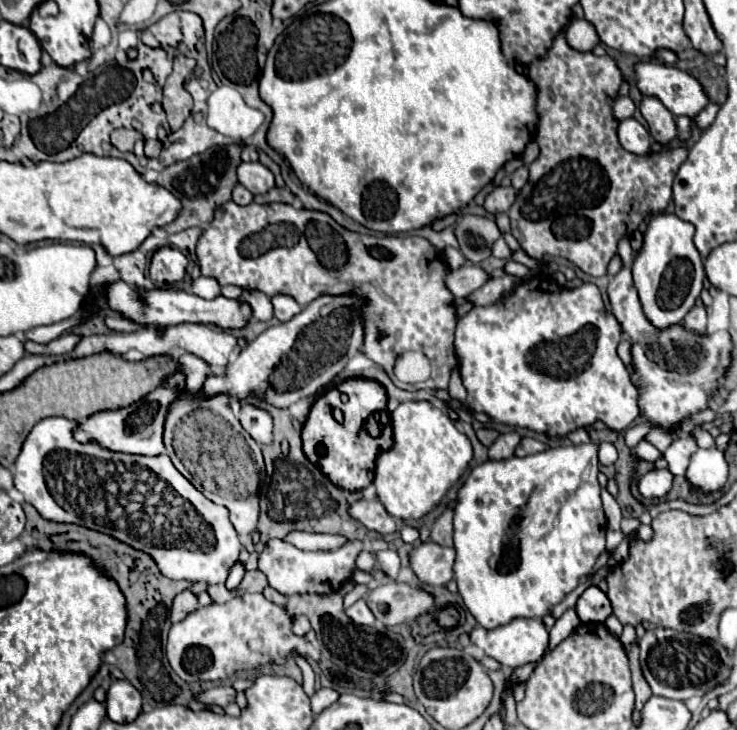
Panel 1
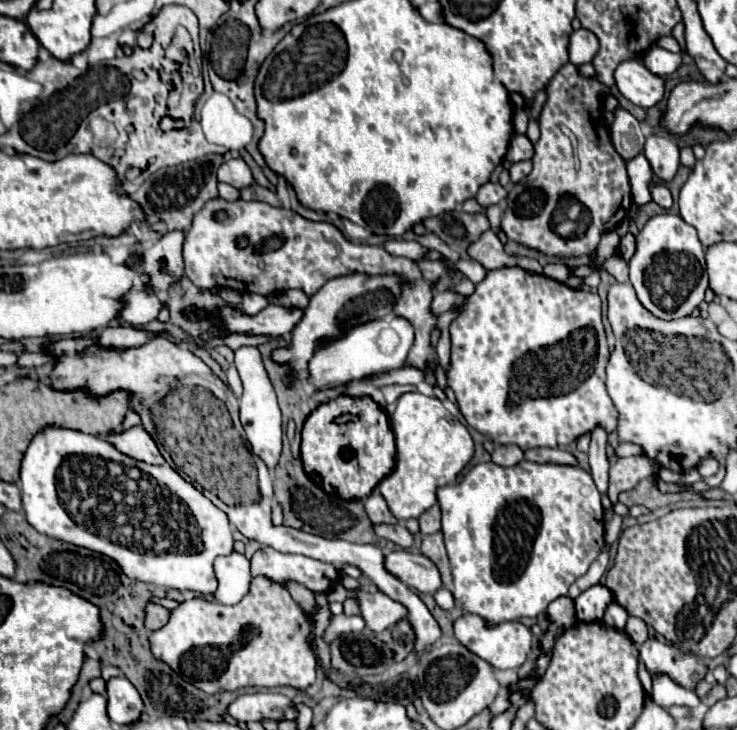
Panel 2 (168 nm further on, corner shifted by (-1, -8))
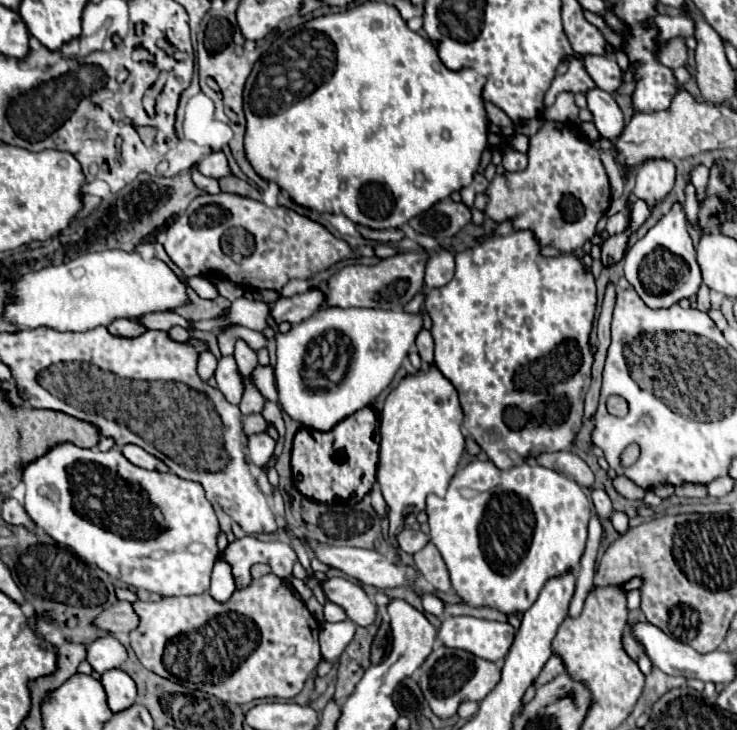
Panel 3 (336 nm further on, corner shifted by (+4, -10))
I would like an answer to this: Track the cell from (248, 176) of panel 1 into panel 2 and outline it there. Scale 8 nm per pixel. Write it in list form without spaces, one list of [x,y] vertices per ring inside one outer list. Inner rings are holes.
[[[242,158],[224,160],[220,164],[220,168],[218,168],[218,180],[226,182],[226,184],[230,184],[234,188],[244,188],[244,186],[254,184],[252,172],[250,172],[250,168],[246,166],[246,162]]]

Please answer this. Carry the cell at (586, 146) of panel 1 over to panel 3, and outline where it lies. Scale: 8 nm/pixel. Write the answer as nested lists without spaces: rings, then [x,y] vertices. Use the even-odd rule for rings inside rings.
[[[547,120],[539,128],[539,132],[531,138],[529,166],[521,172],[505,172],[503,176],[497,174],[495,180],[489,184],[487,190],[489,204],[485,208],[485,214],[497,224],[509,220],[513,224],[513,230],[533,230],[541,246],[555,246],[561,252],[571,252],[583,248],[583,244],[595,234],[599,218],[609,208],[607,188],[609,188],[609,178],[605,166],[599,158],[597,148],[593,148],[593,144],[589,142],[589,138],[577,132],[577,126],[573,124]]]

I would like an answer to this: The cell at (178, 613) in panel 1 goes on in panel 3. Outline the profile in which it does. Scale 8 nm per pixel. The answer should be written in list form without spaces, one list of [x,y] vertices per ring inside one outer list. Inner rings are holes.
[[[117,602],[97,616],[97,626],[111,634],[129,634],[139,626],[139,616],[129,602]]]

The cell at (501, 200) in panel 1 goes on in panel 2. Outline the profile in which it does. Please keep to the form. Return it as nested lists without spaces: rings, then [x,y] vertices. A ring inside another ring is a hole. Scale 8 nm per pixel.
[[[494,182],[482,184],[482,188],[478,188],[478,192],[476,192],[476,200],[482,208],[486,208],[490,204],[496,204],[504,198],[506,198],[506,190],[500,184],[494,184]]]

